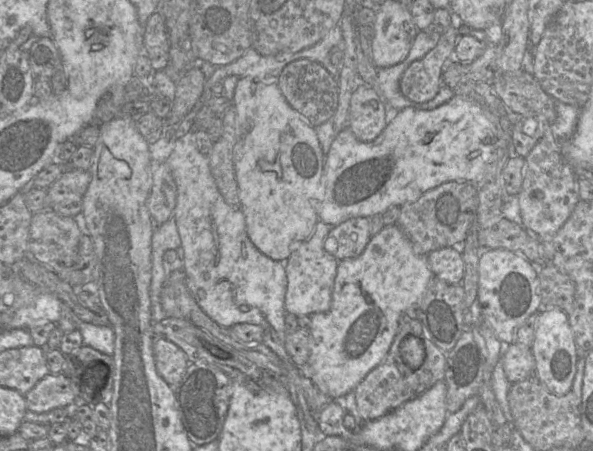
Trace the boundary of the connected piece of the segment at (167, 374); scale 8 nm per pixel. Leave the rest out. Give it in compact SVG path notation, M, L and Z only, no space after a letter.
M155 338L153 352L159 375L170 386L176 386L190 364L185 352L176 344L164 338Z

